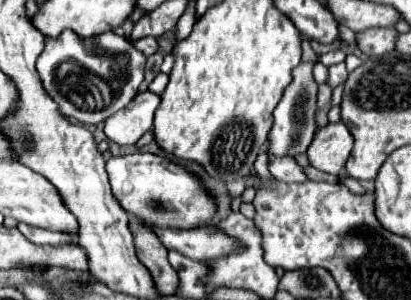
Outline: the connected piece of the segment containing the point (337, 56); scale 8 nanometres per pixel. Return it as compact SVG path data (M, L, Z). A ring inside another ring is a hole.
M341 50L331 51L319 57L319 61L326 67L344 62L346 54Z

